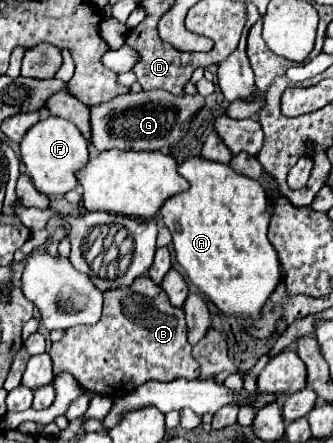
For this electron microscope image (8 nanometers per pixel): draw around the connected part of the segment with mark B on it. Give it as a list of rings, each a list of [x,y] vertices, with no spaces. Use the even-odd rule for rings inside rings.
[[[142,275],[130,287],[106,291],[98,325],[66,329],[62,341],[52,343],[48,353],[54,361],[54,373],[68,371],[88,391],[122,397],[150,379],[198,378],[200,367],[190,351],[192,345],[186,339],[184,311],[172,307],[166,293],[148,275]]]

